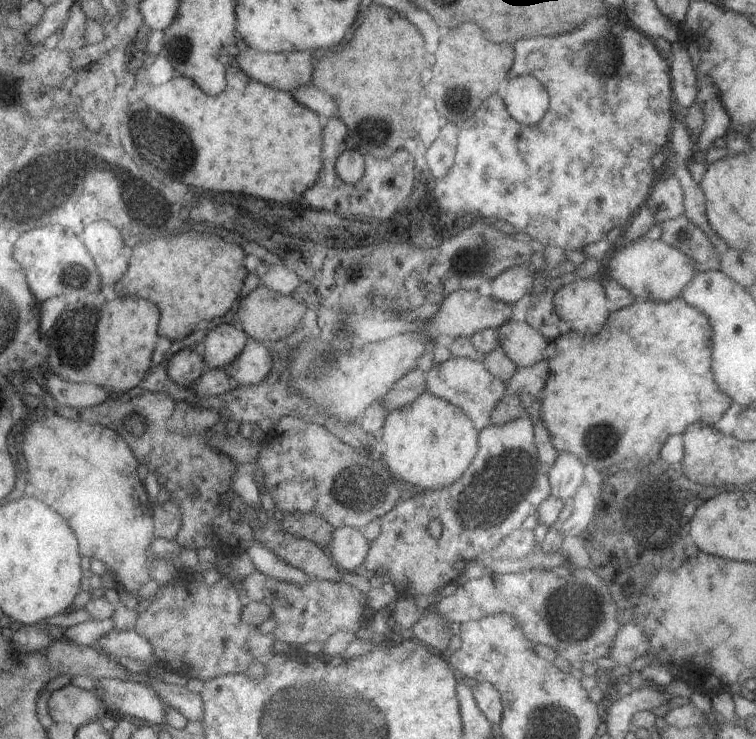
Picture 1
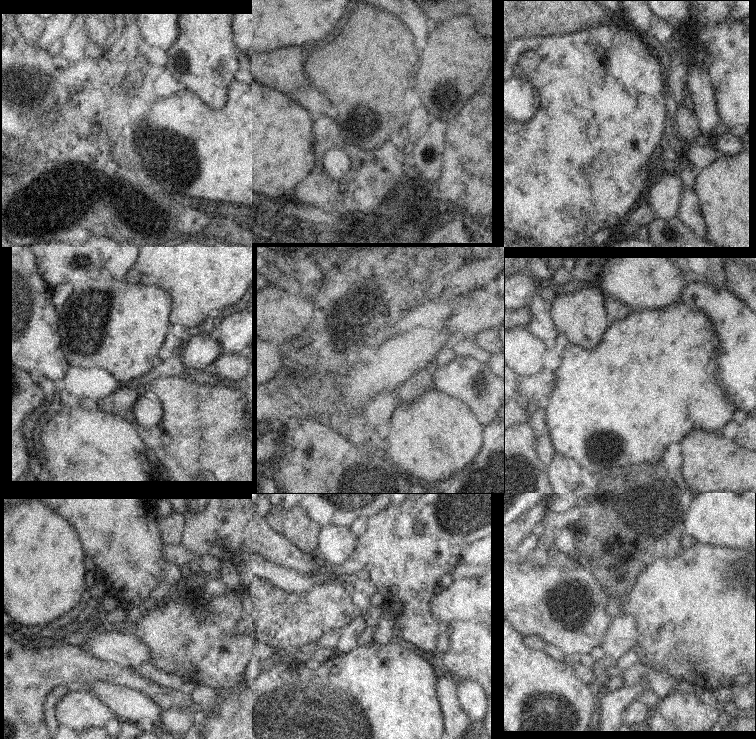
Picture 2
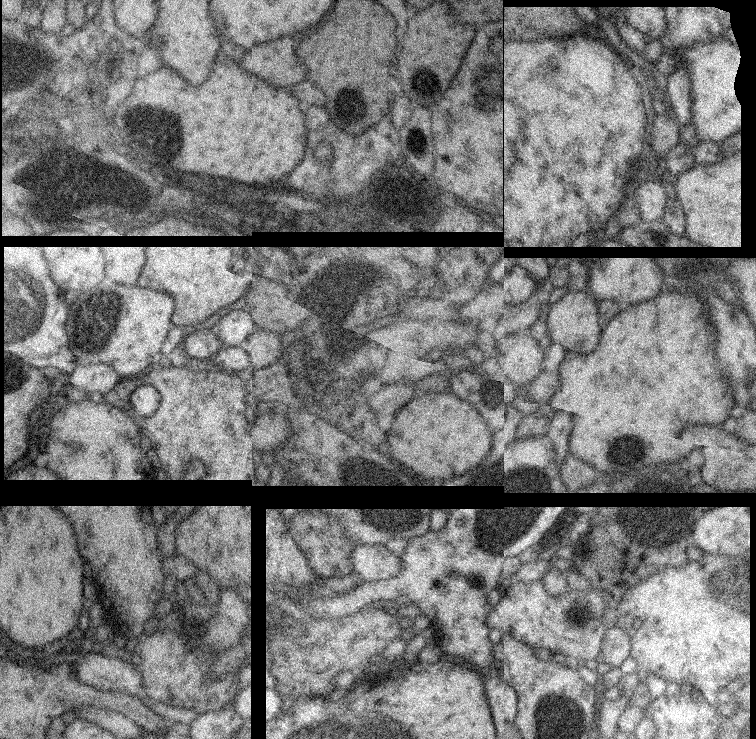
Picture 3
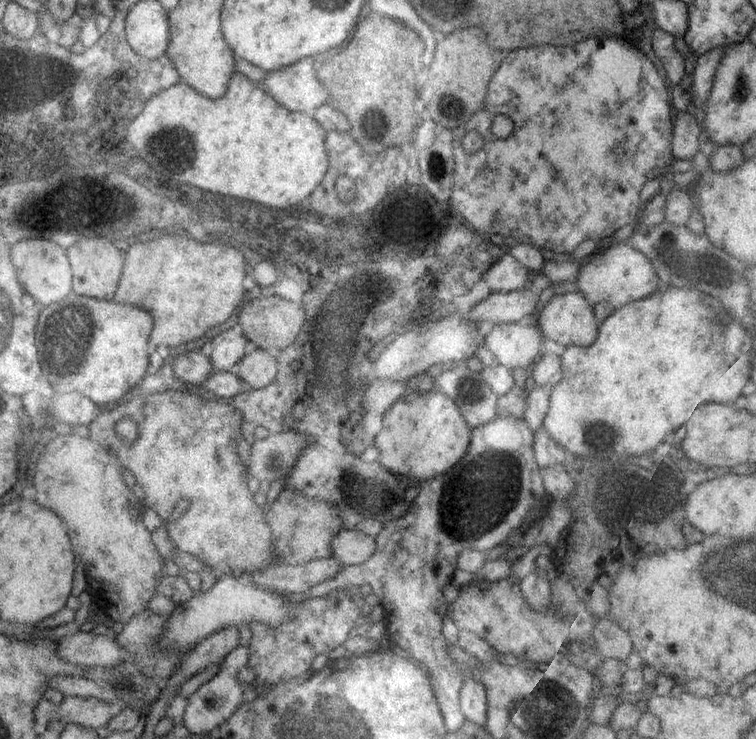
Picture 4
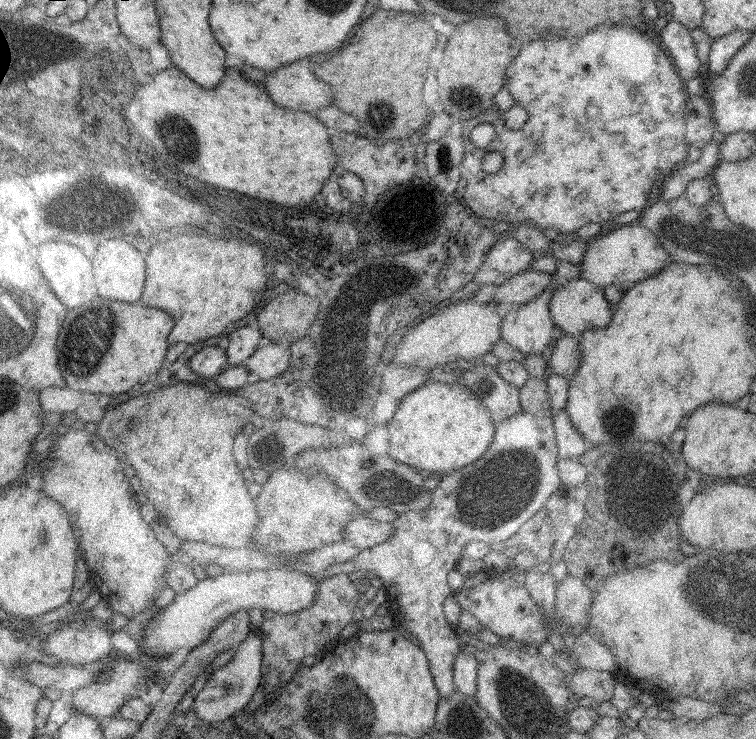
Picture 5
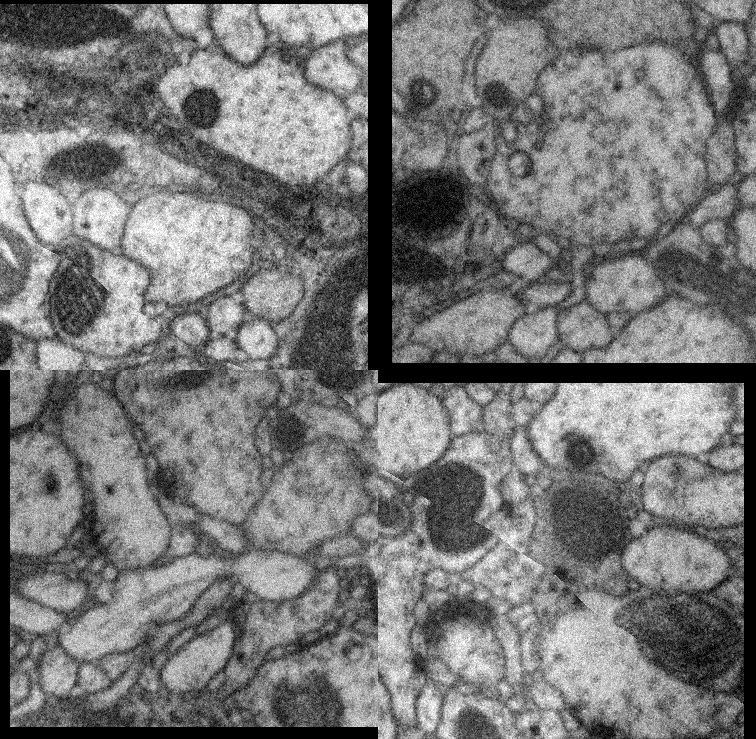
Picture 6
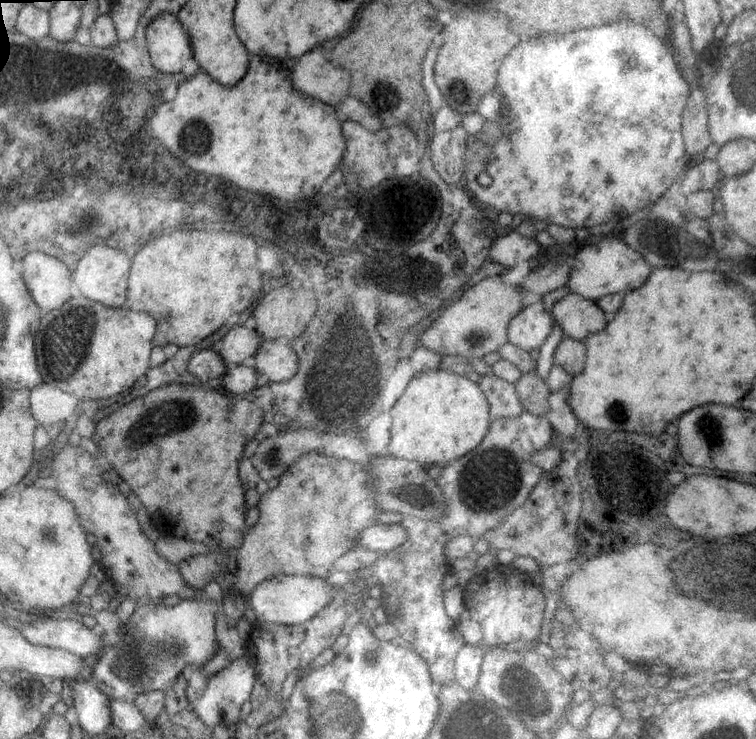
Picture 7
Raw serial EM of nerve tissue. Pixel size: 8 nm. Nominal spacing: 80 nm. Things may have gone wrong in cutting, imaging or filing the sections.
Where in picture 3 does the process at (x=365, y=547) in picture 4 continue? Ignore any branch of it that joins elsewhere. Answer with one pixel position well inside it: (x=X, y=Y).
(x=374, y=563)

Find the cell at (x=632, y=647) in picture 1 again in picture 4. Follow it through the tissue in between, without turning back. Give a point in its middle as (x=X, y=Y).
(x=609, y=640)

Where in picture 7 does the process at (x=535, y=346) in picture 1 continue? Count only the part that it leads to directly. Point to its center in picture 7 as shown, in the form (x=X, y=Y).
(x=531, y=328)

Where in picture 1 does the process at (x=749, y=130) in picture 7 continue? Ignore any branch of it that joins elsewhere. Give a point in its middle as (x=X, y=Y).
(x=743, y=63)

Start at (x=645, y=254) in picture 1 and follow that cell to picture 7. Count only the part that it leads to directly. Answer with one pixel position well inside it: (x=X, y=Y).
(x=606, y=268)

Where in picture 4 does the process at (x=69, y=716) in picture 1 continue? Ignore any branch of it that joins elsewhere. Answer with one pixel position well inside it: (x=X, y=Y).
(x=93, y=713)

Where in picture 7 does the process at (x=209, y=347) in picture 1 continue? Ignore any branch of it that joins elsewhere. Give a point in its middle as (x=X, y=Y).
(x=239, y=344)

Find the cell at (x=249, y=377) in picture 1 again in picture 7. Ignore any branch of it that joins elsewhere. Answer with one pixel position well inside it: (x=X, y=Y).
(x=277, y=359)

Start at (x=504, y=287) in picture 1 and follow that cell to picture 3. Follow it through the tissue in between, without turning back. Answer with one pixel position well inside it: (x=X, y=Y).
(x=518, y=285)

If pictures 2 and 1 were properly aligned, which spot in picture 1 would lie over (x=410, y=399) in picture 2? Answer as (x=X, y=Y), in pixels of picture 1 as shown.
(x=406, y=399)

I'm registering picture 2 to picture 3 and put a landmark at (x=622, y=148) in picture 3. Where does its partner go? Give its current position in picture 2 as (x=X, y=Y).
(x=645, y=142)

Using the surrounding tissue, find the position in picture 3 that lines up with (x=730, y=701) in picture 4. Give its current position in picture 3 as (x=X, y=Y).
(x=716, y=703)

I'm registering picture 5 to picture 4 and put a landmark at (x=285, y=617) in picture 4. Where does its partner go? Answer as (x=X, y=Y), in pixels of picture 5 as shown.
(x=295, y=600)

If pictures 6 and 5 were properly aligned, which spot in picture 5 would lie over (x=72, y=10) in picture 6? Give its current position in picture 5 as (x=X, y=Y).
(x=27, y=36)

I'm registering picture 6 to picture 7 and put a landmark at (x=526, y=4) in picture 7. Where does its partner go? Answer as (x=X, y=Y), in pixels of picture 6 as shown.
(x=571, y=15)

